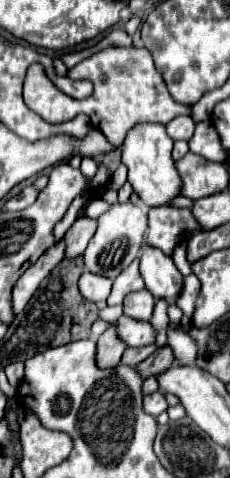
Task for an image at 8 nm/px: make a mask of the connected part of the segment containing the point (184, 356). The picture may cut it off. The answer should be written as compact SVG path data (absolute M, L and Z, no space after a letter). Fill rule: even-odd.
M178 324L170 326L170 330L168 330L168 344L172 346L178 364L194 364L196 354L198 354L196 340L192 340L190 334L182 332Z

